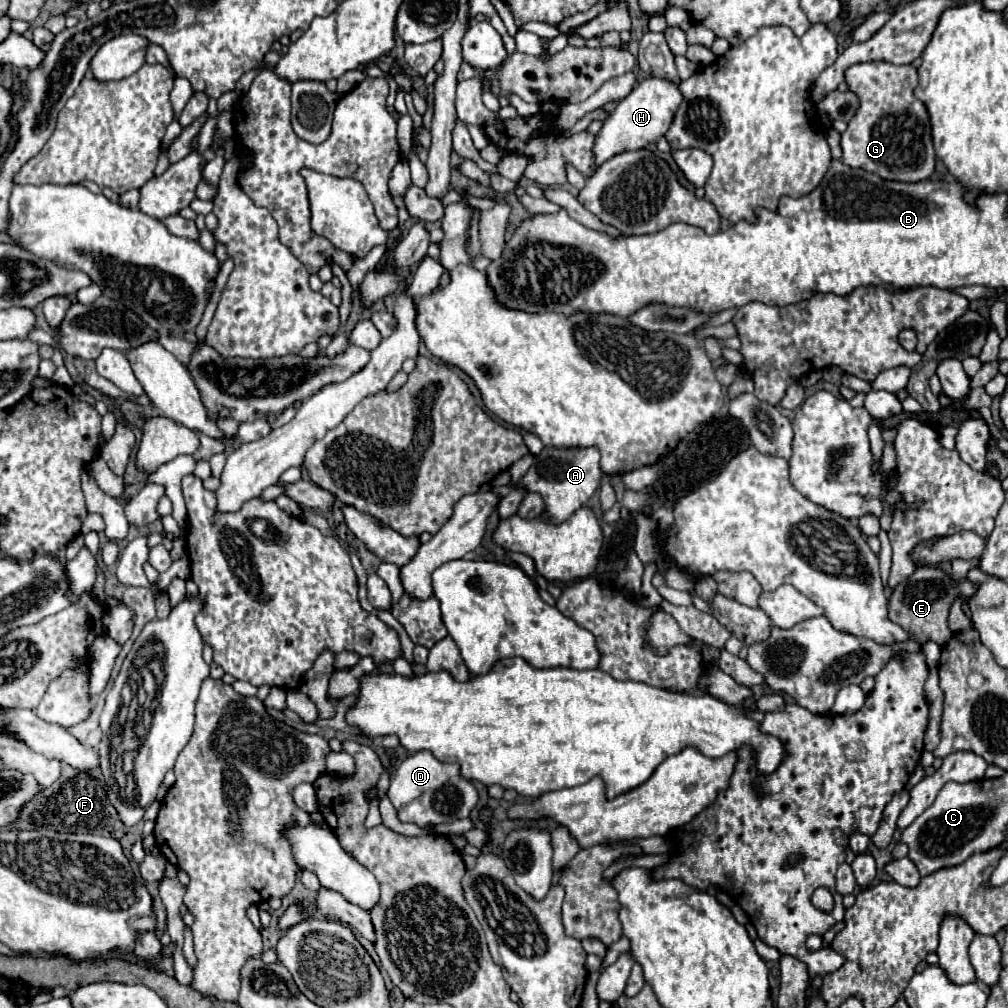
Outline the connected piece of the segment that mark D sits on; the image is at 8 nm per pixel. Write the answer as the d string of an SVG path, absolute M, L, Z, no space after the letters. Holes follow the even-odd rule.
M431 752L411 754L391 774L391 788L387 792L401 822L413 822L417 826L445 824L459 818L467 818L477 804L475 786L459 772L459 764L445 764ZM435 796L435 802L433 802Z

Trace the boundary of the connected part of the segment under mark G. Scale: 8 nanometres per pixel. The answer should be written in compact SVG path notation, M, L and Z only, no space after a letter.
M863 62L847 68L845 82L849 84L849 90L859 96L861 106L841 134L841 160L847 166L873 172L883 180L919 182L929 178L935 170L935 150L927 108L913 94L917 70L911 64L895 66L889 62Z

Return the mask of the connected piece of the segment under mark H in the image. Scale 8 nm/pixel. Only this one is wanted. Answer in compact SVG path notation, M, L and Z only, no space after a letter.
M645 78L643 82L639 82L631 90L631 94L623 98L613 108L613 112L609 112L609 116L603 120L601 130L595 134L595 144L593 144L595 166L601 166L605 160L609 160L615 154L627 150L639 150L655 144L657 138L661 138L669 130L669 124L681 100L683 96L675 82L667 82L661 78Z

